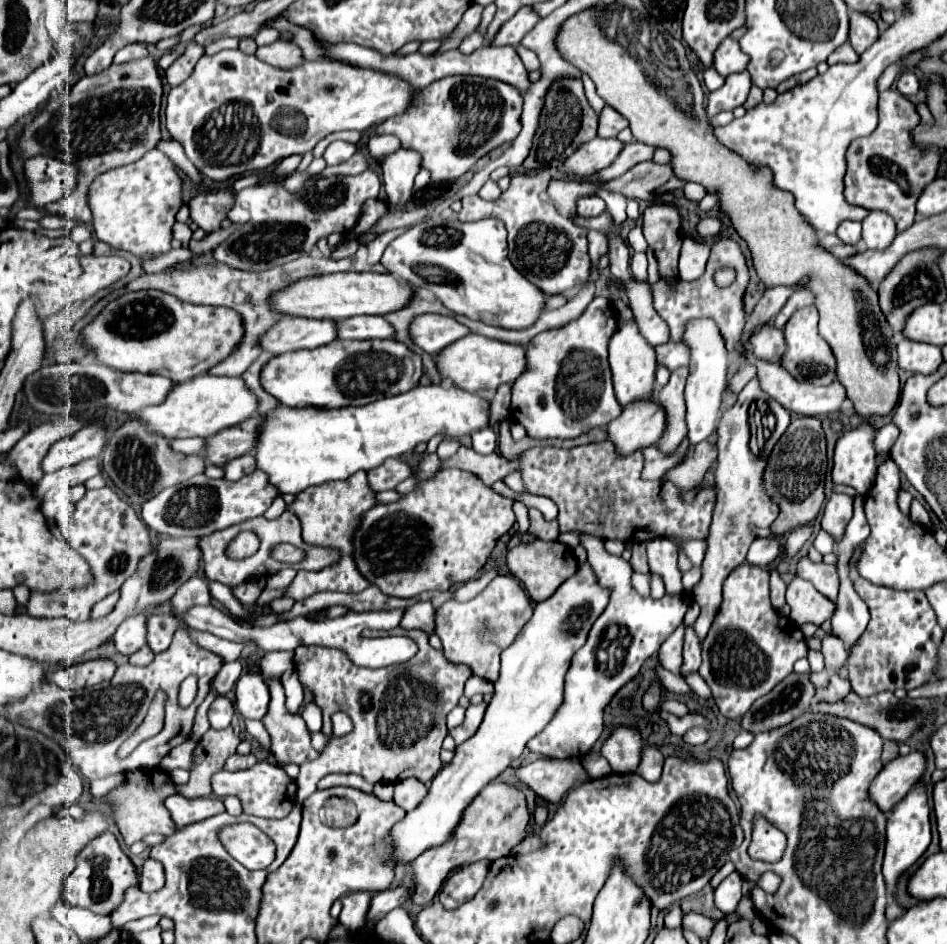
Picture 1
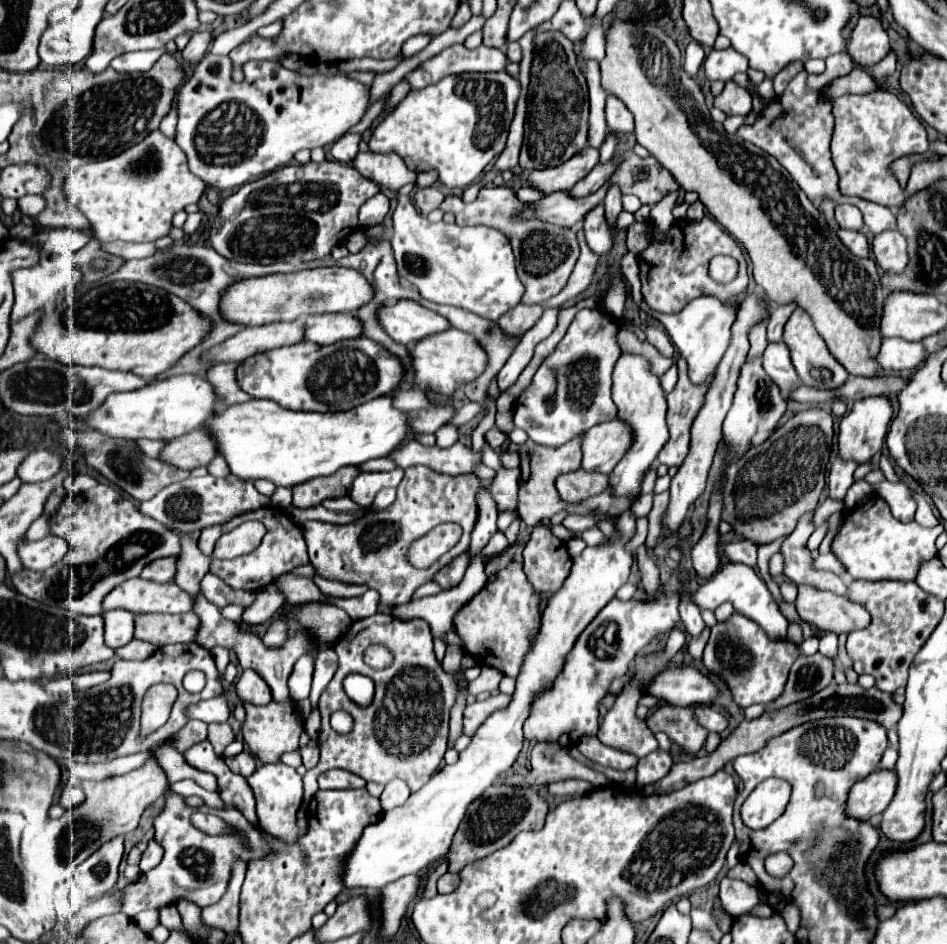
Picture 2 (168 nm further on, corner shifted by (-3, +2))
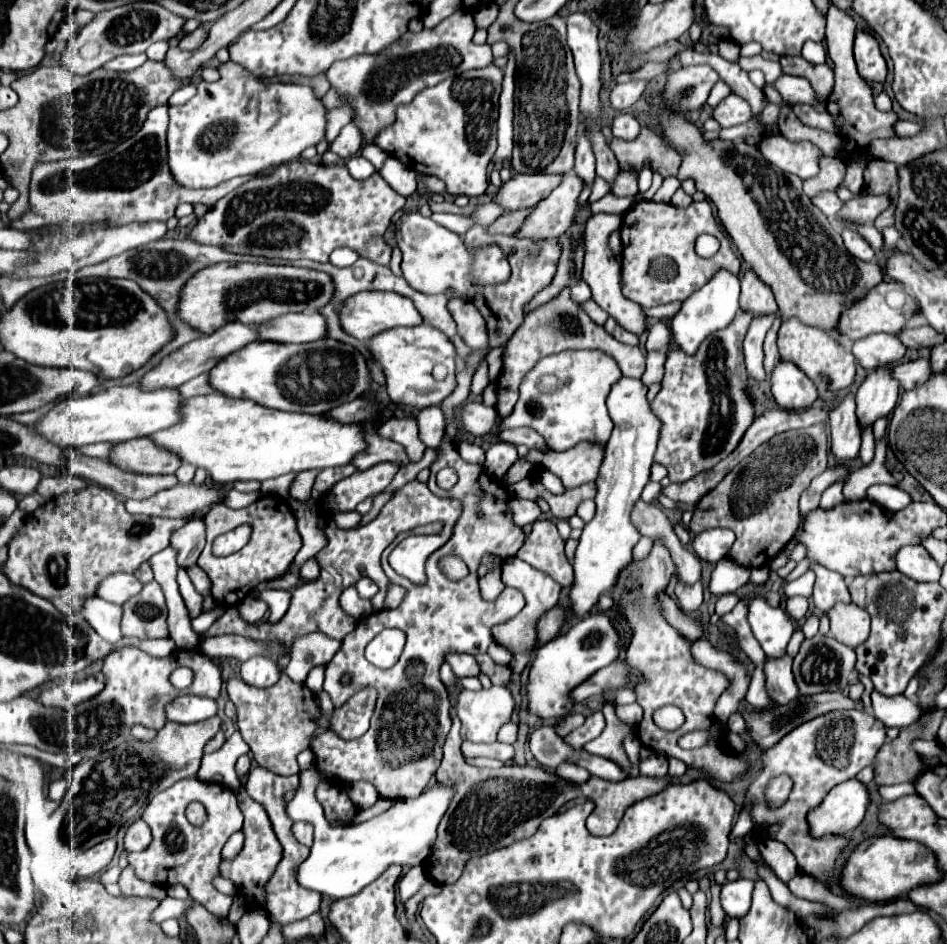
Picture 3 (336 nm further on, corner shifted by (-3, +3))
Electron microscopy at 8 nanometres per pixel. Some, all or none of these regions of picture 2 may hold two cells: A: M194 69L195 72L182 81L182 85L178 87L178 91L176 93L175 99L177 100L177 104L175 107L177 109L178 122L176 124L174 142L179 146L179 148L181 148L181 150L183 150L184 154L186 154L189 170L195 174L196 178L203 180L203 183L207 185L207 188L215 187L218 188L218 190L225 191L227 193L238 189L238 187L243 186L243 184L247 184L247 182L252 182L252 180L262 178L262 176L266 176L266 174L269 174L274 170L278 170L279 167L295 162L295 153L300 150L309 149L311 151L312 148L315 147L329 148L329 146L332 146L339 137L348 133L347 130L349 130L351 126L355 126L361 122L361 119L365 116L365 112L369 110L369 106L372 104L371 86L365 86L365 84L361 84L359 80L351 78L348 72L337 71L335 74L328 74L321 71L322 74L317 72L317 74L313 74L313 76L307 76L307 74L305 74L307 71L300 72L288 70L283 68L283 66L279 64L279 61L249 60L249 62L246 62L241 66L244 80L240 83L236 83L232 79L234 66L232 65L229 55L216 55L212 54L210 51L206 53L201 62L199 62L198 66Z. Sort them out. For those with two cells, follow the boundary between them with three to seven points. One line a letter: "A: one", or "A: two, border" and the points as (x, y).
A: one

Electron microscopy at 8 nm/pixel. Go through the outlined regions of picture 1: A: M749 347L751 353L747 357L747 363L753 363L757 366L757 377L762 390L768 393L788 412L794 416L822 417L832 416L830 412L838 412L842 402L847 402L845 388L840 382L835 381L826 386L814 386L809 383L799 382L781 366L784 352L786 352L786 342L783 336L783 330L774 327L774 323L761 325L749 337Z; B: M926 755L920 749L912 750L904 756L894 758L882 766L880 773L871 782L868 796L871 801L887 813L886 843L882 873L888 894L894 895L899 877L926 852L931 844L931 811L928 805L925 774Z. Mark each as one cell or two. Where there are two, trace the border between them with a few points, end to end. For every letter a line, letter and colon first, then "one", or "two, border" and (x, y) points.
A: two, border (750, 353), (760, 359), (780, 363)
B: two, border (921, 776), (905, 795), (888, 813)

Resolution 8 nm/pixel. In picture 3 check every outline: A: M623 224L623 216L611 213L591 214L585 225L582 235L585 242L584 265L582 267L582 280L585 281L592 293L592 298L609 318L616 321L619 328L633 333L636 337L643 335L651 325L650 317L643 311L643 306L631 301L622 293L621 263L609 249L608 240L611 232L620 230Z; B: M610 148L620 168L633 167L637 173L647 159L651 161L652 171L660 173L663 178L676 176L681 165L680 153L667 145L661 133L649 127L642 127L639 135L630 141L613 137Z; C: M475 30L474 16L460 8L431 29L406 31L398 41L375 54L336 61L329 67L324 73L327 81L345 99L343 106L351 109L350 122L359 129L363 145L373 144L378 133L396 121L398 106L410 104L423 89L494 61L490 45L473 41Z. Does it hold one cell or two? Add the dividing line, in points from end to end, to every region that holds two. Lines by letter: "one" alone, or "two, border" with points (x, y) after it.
A: one
B: one
C: one

